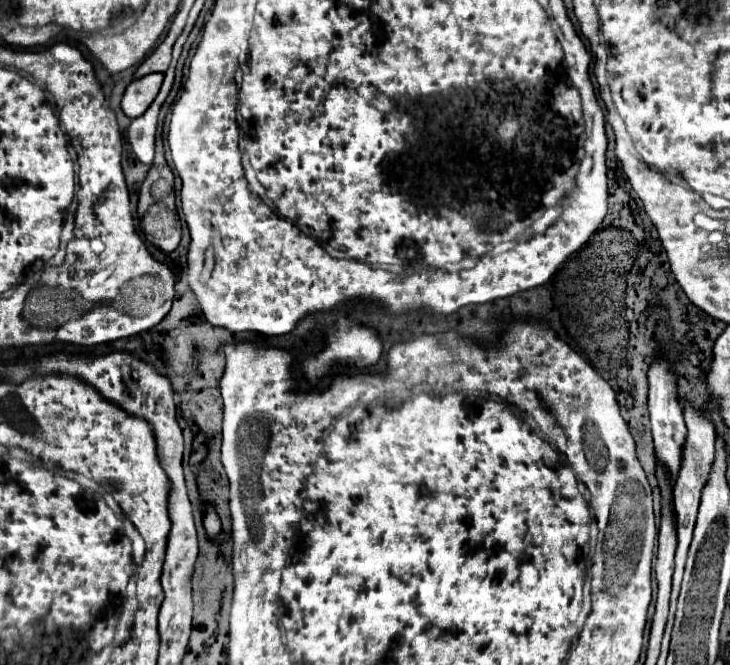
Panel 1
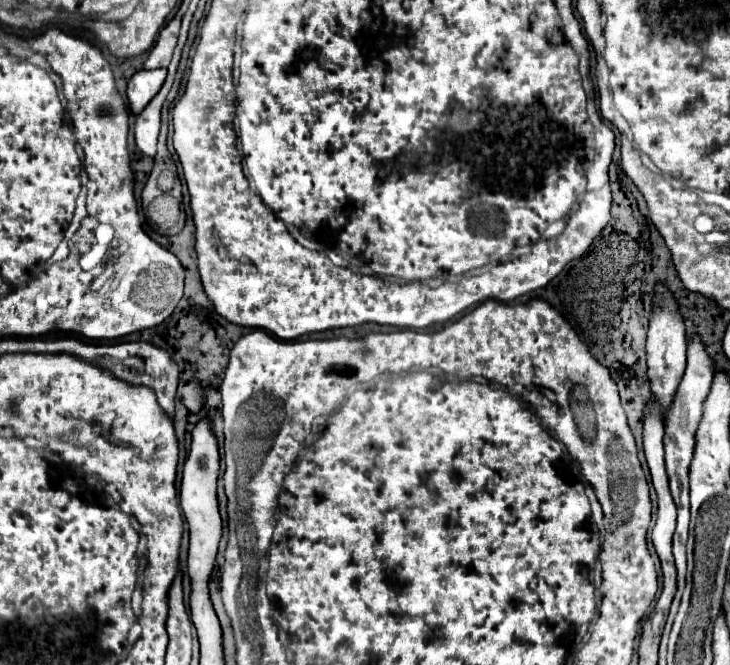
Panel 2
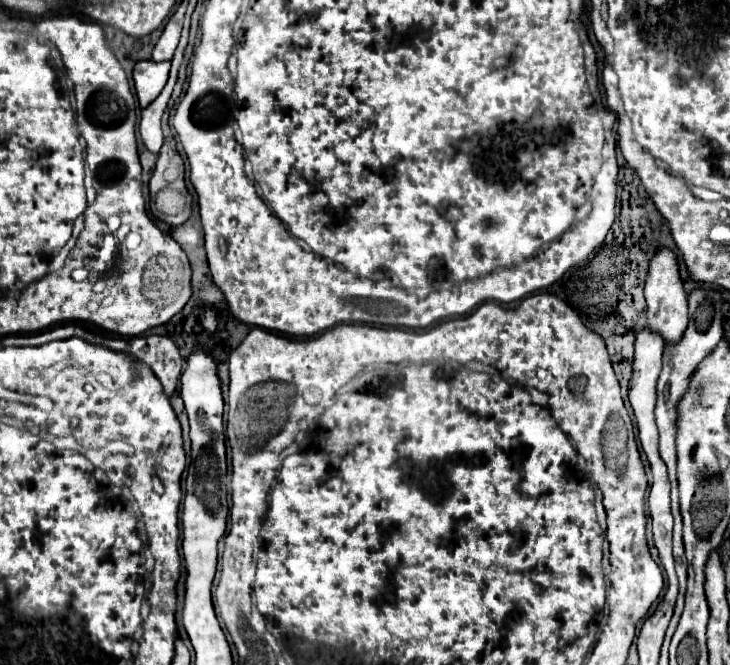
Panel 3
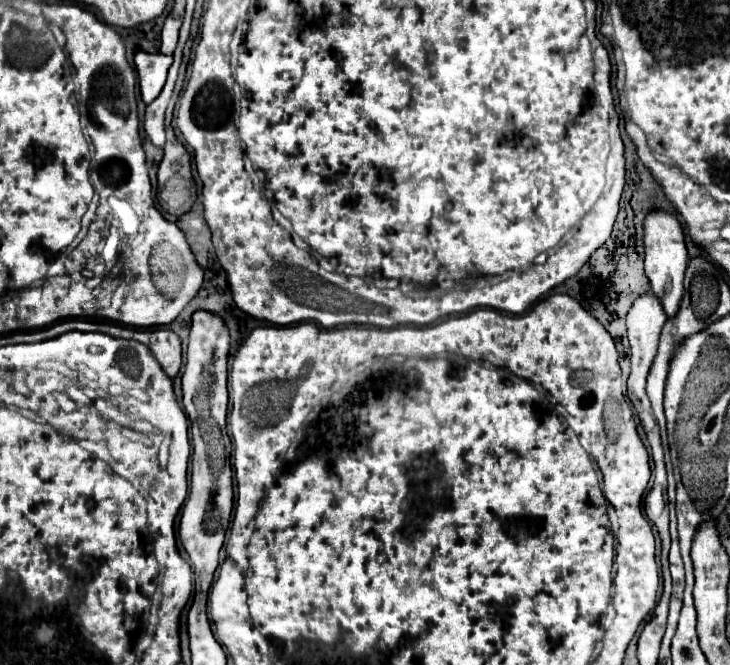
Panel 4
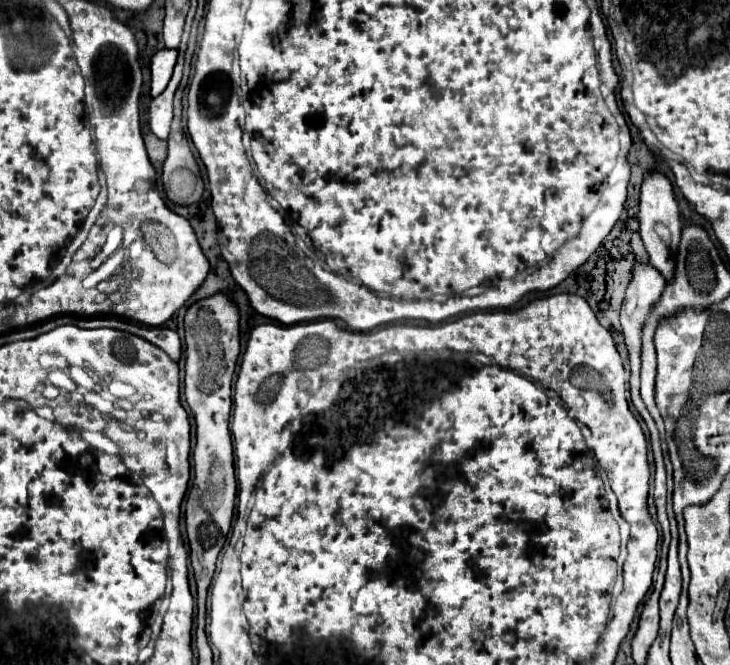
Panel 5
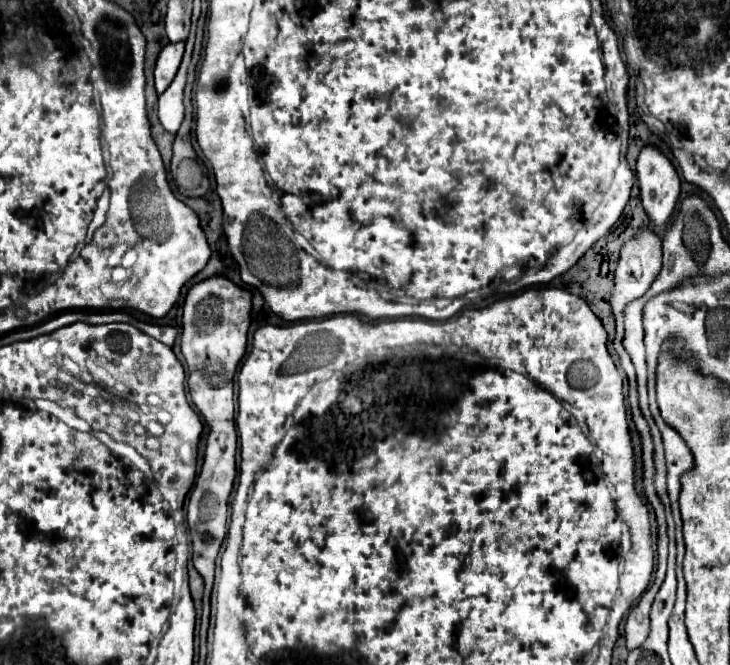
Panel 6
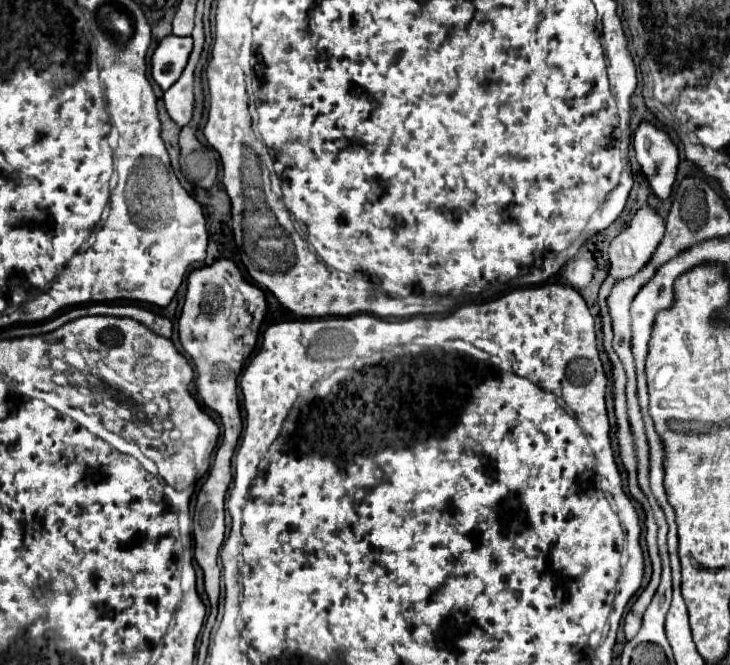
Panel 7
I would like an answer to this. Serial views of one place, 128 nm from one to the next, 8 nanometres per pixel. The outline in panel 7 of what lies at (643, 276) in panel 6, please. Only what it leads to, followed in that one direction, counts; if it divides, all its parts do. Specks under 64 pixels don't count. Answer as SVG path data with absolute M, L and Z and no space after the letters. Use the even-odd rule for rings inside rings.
M644 206L644 208L640 208L640 210L636 212L636 216L632 218L630 226L628 226L624 232L620 232L620 234L612 240L612 244L610 244L610 264L612 264L612 266L610 266L608 278L604 280L604 284L602 284L602 288L600 288L600 296L598 296L600 314L602 314L602 320L604 320L604 348L606 348L606 352L614 352L614 350L612 350L612 336L614 336L614 334L612 334L612 320L610 320L610 312L608 312L608 302L606 302L606 298L608 298L610 290L612 290L612 286L616 284L616 280L620 280L620 278L624 278L624 276L634 276L638 270L644 268L644 264L648 264L648 260L652 258L654 250L658 248L662 236L664 236L664 220L662 220L652 208Z

